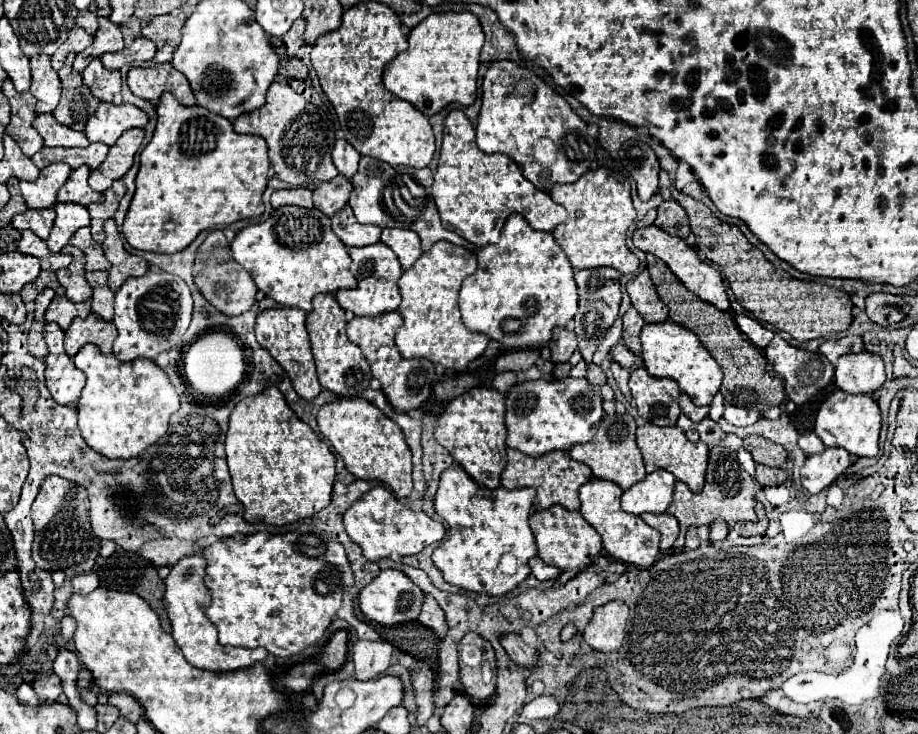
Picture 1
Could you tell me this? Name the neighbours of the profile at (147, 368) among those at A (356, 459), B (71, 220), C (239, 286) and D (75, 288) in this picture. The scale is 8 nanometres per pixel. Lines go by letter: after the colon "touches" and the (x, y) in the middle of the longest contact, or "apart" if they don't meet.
A: apart
B: apart
C: apart
D: apart

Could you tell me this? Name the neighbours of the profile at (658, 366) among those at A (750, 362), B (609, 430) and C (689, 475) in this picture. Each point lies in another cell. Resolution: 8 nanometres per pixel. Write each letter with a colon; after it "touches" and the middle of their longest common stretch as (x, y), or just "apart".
A: touches (704, 348)
B: apart
C: apart

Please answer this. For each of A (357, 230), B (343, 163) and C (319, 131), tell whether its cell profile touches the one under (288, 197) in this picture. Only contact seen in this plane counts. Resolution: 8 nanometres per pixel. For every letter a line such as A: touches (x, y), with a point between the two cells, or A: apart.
A: apart
B: apart
C: touches (298, 186)

